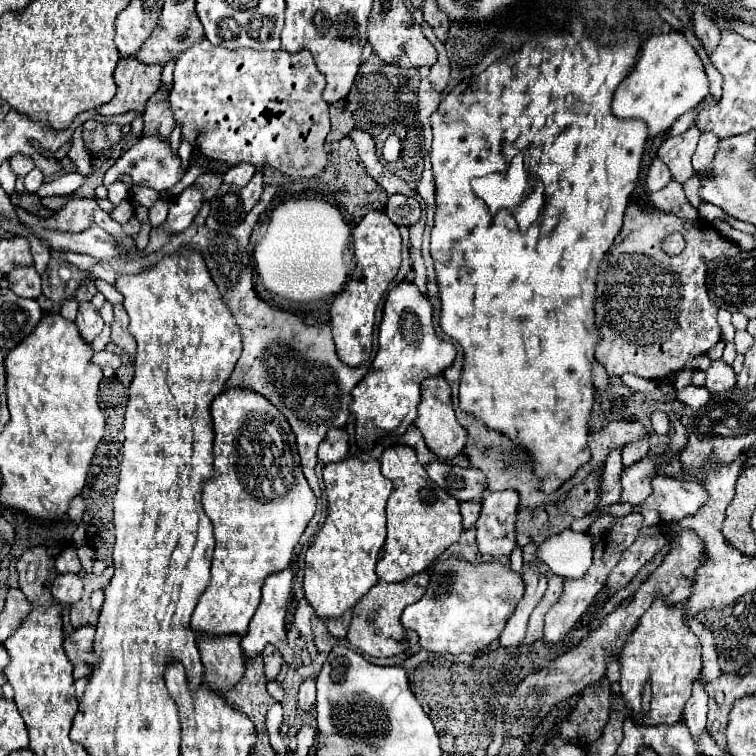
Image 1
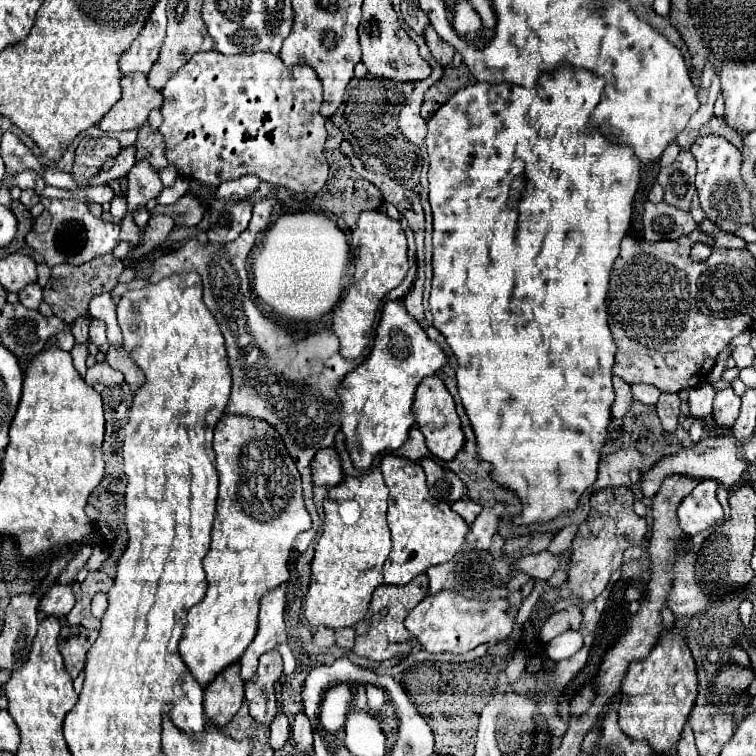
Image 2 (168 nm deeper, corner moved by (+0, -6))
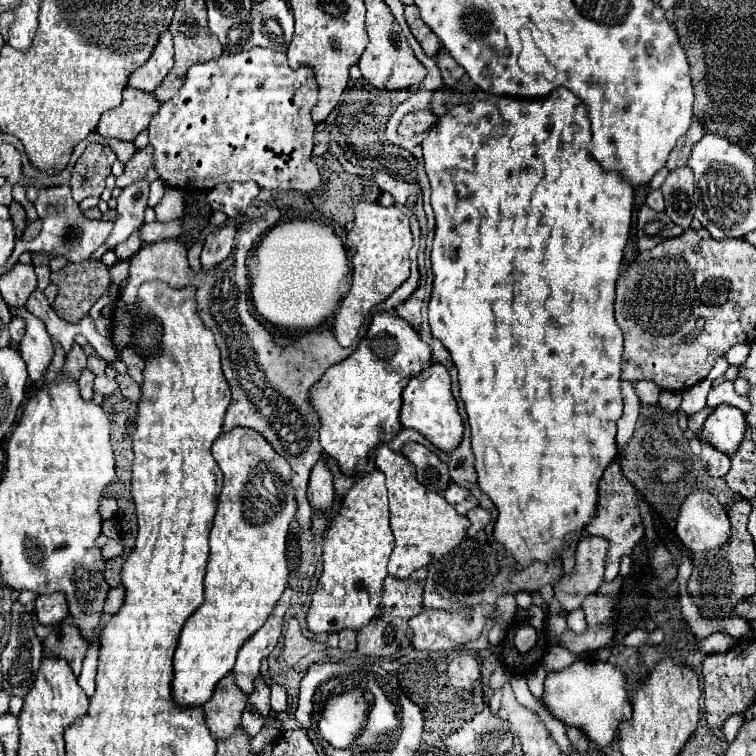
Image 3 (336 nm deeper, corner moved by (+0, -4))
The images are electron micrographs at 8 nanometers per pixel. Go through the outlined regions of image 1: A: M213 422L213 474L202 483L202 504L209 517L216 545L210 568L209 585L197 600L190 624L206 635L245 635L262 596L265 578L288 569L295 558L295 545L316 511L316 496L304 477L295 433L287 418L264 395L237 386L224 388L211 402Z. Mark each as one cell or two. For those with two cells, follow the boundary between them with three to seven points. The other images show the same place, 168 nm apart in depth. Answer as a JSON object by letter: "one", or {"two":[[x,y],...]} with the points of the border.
{"A":"one"}

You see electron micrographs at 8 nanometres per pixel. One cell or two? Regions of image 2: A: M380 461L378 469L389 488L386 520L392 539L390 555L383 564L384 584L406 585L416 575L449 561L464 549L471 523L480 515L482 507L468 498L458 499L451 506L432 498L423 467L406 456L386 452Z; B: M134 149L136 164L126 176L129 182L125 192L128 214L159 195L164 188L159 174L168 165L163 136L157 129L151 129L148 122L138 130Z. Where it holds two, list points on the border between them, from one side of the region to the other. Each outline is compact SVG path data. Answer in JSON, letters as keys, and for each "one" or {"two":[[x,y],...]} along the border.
{"A":{"two":[[450,506],[452,510],[470,525]]},"B":{"two":[[136,162],[146,160],[159,172]]}}

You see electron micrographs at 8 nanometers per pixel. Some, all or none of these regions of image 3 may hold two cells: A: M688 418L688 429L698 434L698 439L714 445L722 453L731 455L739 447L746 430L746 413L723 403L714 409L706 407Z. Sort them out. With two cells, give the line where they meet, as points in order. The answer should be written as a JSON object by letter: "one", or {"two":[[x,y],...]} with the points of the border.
{"A":{"two":[[714,408],[706,417],[700,431],[697,433]]}}

